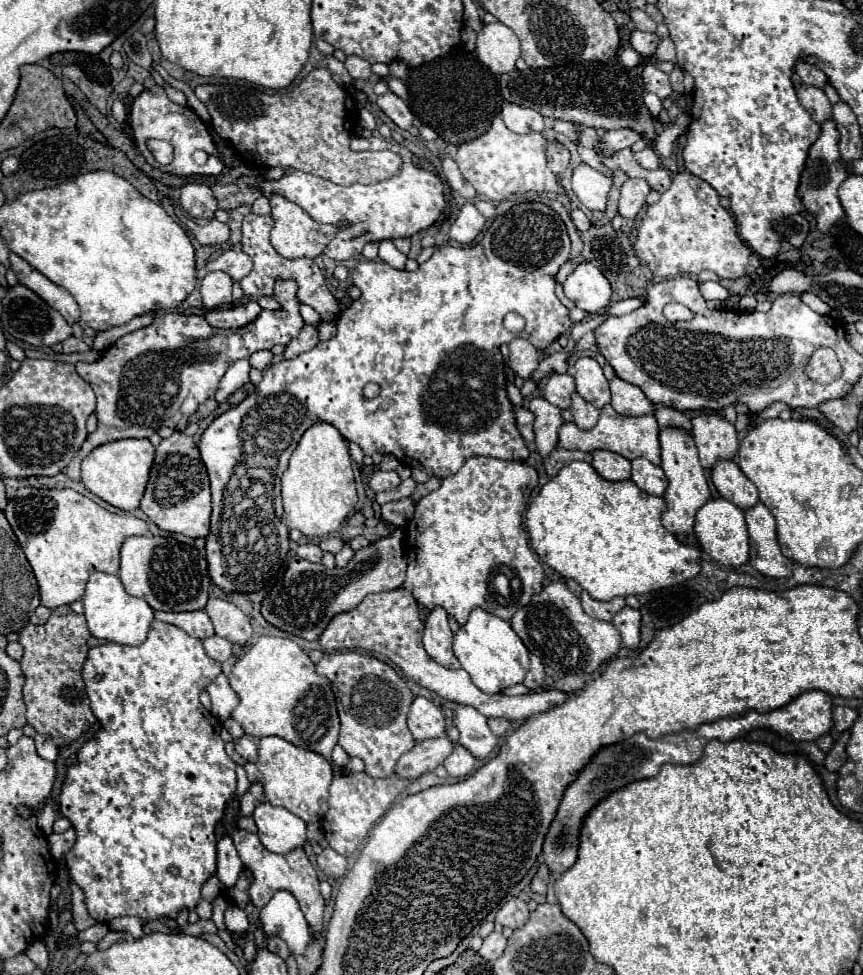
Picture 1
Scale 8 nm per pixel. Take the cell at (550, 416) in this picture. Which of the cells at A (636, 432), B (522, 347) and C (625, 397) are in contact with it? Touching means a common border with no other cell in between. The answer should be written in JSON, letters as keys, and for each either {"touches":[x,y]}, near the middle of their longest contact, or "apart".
{"A":{"touches":[557,433]},"B":"apart","C":"apart"}

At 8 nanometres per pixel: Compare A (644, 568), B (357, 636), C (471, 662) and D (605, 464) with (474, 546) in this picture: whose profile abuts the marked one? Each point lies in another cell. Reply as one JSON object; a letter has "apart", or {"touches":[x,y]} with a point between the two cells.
{"A":{"touches":[528,535]},"B":{"touches":[411,592]},"C":{"touches":[487,611]},"D":"apart"}

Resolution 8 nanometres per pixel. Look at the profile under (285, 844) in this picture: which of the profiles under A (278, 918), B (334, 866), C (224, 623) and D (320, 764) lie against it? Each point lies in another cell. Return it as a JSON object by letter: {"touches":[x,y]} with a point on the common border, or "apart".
{"A":"apart","B":"apart","C":"apart","D":{"touches":[286,810]}}

